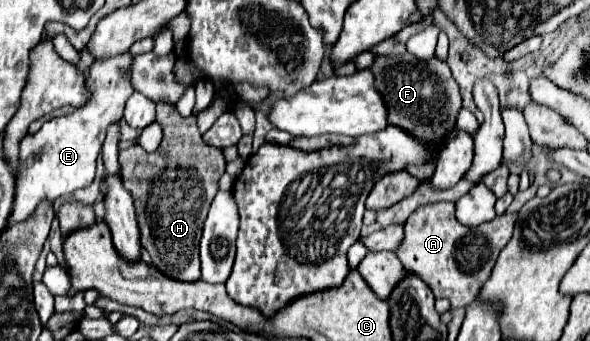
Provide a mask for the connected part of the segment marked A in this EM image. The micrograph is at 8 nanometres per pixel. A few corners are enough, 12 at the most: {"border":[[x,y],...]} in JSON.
{"border":[[454,202],[420,206],[396,256],[448,298],[476,300],[518,214],[462,226]]}

